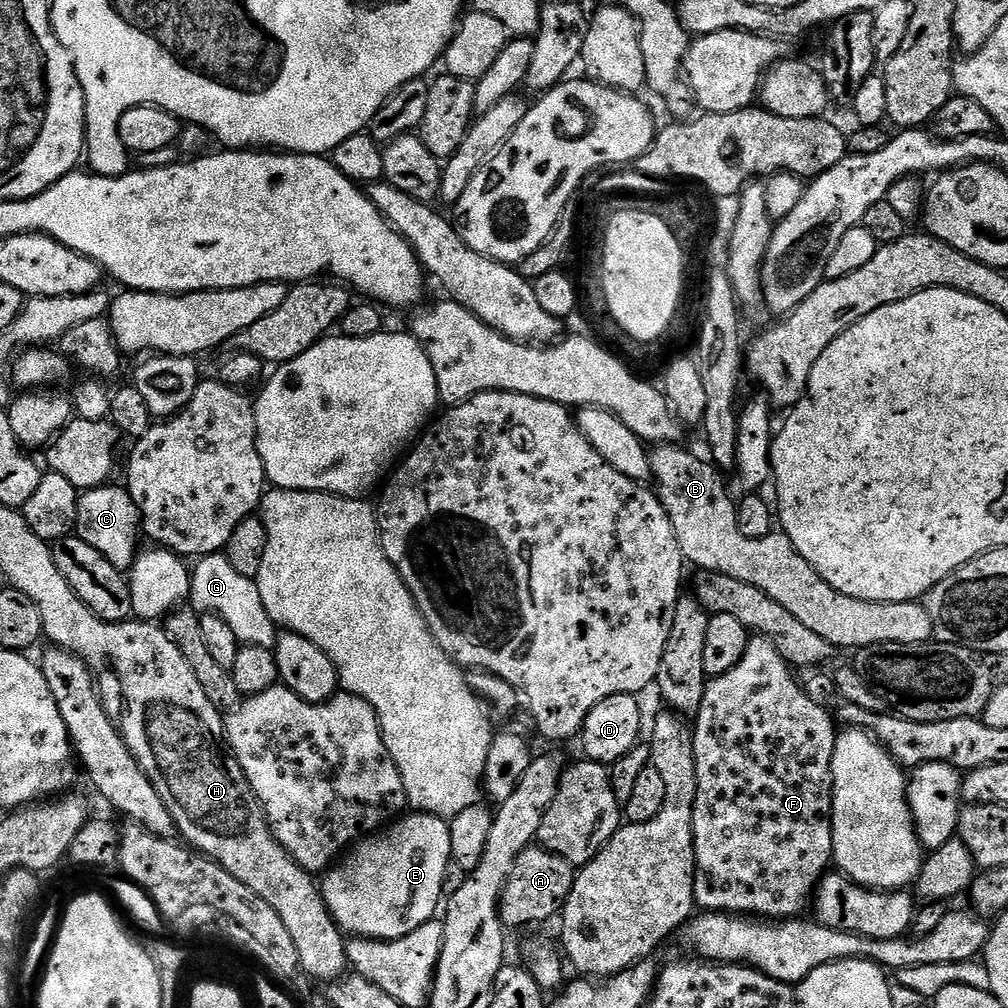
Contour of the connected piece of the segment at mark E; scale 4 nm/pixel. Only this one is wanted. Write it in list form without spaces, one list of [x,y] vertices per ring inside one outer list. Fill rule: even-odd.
[[[416,812],[363,837],[322,876],[324,901],[336,925],[356,938],[397,940],[433,919],[444,896],[442,878],[452,860],[448,825],[441,816]]]

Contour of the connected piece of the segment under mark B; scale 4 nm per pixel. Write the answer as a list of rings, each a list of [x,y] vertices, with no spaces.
[[[679,443],[658,444],[651,449],[649,460],[652,467],[651,479],[656,480],[654,491],[656,497],[662,502],[666,514],[670,518],[670,526],[674,526],[674,538],[678,538],[678,546],[682,550],[685,561],[689,565],[693,564],[693,569],[702,572],[721,572],[730,578],[738,578],[738,582],[750,582],[762,590],[762,594],[770,594],[774,602],[779,602],[794,614],[794,618],[800,619],[809,629],[814,630],[814,634],[819,634],[821,638],[826,638],[838,650],[852,648],[859,650],[869,648],[875,644],[926,644],[933,639],[932,623],[930,614],[926,614],[923,603],[915,600],[898,602],[897,604],[879,604],[878,602],[866,602],[858,598],[850,598],[834,586],[830,586],[794,550],[790,538],[782,530],[773,530],[769,536],[761,540],[746,538],[742,530],[738,530],[738,514],[736,513],[737,501],[728,497],[728,492],[724,489],[724,480],[721,469],[715,464],[704,460],[700,456],[695,456],[692,452],[687,452],[684,448],[679,448]]]

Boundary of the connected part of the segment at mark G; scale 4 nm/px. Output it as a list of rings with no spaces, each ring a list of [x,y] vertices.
[[[213,554],[199,557],[191,569],[189,597],[191,607],[201,614],[215,614],[234,630],[234,638],[241,645],[257,644],[263,648],[272,648],[278,635],[276,623],[266,614],[266,606],[262,606],[262,594],[258,594],[258,586],[253,577],[238,574],[234,566],[224,554]]]

